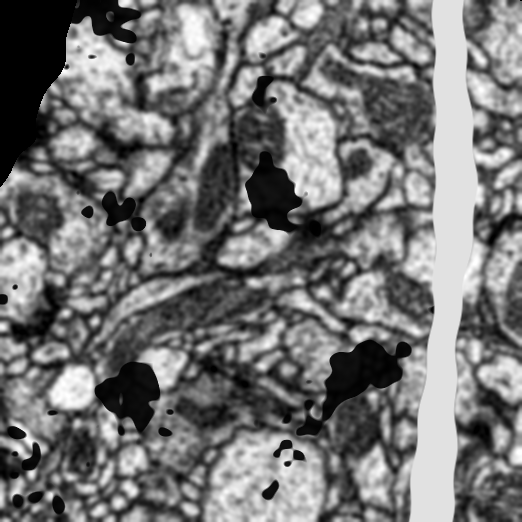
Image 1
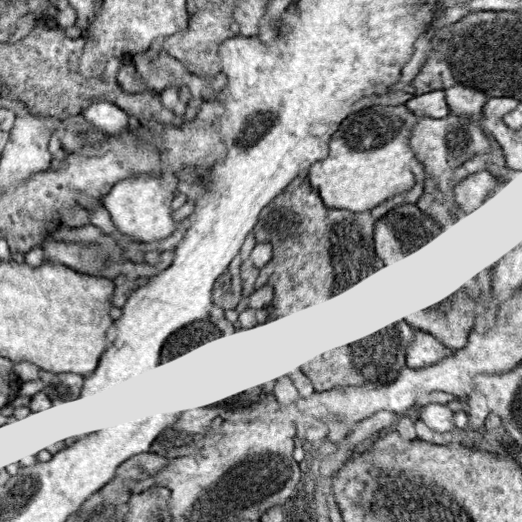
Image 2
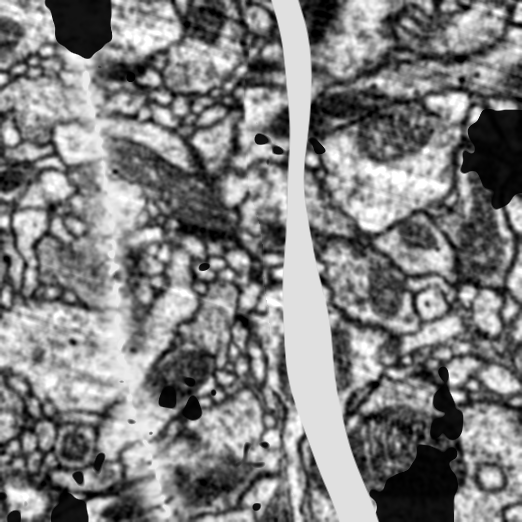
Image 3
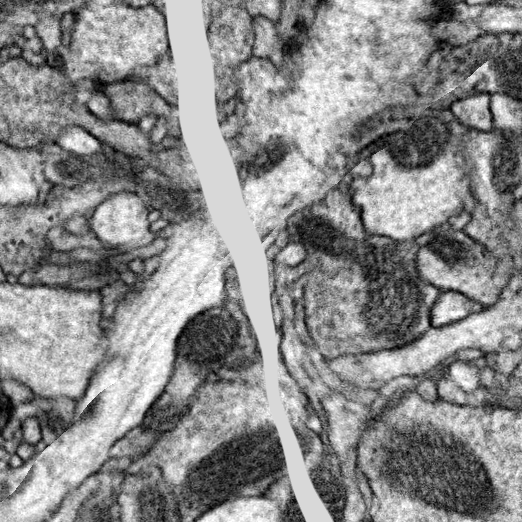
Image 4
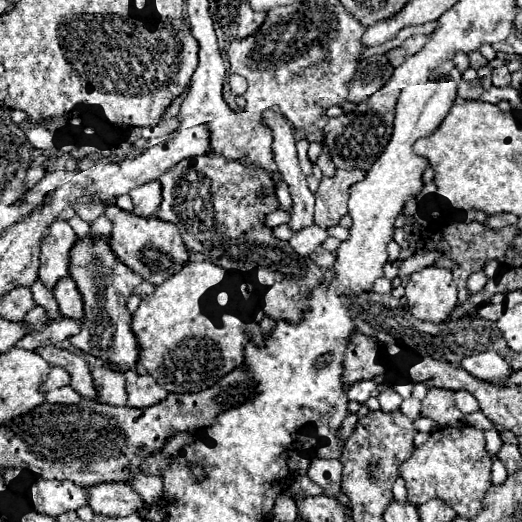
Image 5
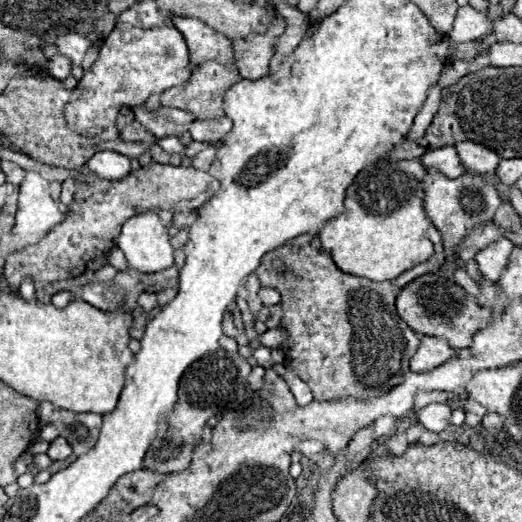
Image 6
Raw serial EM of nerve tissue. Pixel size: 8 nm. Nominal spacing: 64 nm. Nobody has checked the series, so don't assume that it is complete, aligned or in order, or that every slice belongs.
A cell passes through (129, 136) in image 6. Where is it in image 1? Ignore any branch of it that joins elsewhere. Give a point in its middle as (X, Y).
(48, 353)

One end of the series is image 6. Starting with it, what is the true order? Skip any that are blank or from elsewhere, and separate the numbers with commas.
6, 2, 4, 5, 3, 1

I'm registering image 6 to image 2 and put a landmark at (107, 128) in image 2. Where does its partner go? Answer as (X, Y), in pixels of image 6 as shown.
(111, 174)

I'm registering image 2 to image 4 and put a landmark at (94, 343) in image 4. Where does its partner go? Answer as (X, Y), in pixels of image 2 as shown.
(105, 331)

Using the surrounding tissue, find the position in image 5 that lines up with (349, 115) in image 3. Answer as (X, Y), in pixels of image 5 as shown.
(238, 378)

